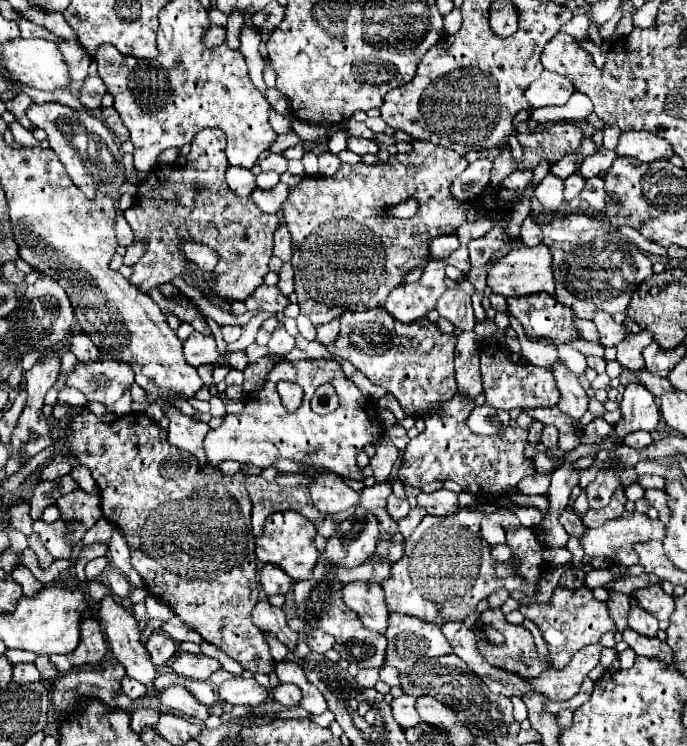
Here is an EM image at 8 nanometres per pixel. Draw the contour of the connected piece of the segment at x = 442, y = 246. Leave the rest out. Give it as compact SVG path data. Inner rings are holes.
M454 234L452 236L438 236L430 244L430 256L434 256L436 260L446 260L458 246L460 246L460 242Z

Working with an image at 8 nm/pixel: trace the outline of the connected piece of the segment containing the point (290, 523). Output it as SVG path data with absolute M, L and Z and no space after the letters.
M298 512L270 514L270 518L266 518L266 524L264 524L264 534L256 538L256 556L264 564L280 566L294 580L310 578L310 570L314 568L318 560L318 550L314 546L314 534L316 534L314 524Z

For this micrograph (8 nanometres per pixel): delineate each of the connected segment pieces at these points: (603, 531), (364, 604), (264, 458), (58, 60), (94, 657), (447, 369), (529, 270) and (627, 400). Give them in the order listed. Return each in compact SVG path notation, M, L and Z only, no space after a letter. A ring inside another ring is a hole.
M624 512L620 518L602 524L600 528L588 528L580 538L586 556L602 556L612 562L624 564L624 546L638 542L662 540L666 526L660 520L650 520L642 512Z
M350 582L344 586L344 602L362 620L364 628L384 634L388 628L388 606L382 586L366 582Z
M284 360L272 368L266 386L246 396L246 406L240 414L226 414L224 422L216 430L210 430L210 434L206 434L206 456L210 458L210 462L214 462L214 466L218 466L222 460L236 460L240 464L254 464L260 468L272 466L272 462L282 456L294 462L324 466L344 478L362 478L356 466L356 454L366 444L376 442L382 434L380 424L372 422L366 410L368 402L370 400L356 388L356 384L344 376L336 360ZM280 380L288 380L302 386L304 398L296 412L288 412L280 404L280 394L276 392L276 384ZM326 382L330 382L336 388L340 406L336 408L336 412L328 416L318 416L310 410L310 398L316 392L316 388Z
M44 38L6 40L2 44L2 66L12 74L16 82L36 90L56 90L56 88L66 88L70 84L68 68L62 60L62 54L58 52L58 46Z
M86 618L80 624L80 644L70 654L50 654L50 664L56 666L58 672L68 672L70 668L86 666L86 664L98 664L102 656L106 654L108 646L104 640L102 630L98 628L96 618Z
M384 308L352 312L340 316L340 332L326 348L328 352L350 360L372 384L386 388L408 416L422 416L434 402L450 400L456 394L454 380L454 334L442 334L436 324L426 318L402 324Z
M522 246L520 250L510 250L508 256L500 258L494 268L488 272L488 284L494 292L504 296L526 296L536 292L548 292L556 294L556 280L554 280L554 268L552 268L552 252L546 246L528 248Z
M638 382L626 386L620 410L622 420L616 424L616 428L622 432L622 436L636 430L652 432L660 422L660 408L654 394Z

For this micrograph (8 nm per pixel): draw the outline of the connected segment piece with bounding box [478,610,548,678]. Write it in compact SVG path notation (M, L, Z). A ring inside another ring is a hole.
M486 610L482 614L482 622L490 624L494 630L498 630L504 636L502 644L478 642L480 654L492 666L504 668L522 678L536 678L542 670L548 668L548 662L544 662L536 652L530 630L506 622L502 610Z

